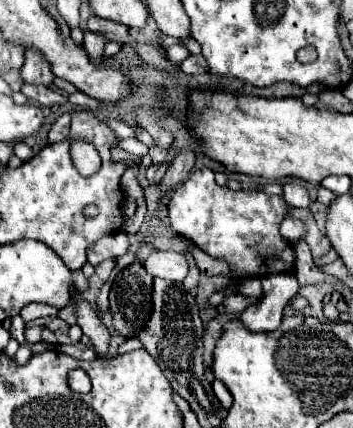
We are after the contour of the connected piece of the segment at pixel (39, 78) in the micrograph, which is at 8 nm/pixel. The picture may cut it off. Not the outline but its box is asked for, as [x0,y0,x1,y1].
[21,49,55,85]

